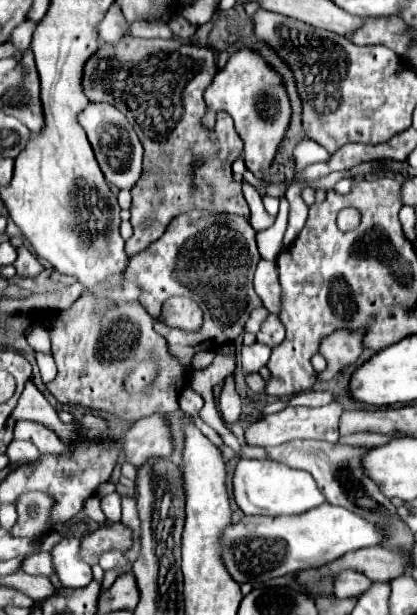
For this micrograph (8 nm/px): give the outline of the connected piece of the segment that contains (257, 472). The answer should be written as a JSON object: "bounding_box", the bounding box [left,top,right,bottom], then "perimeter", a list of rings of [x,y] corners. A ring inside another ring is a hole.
{"bounding_box":[233,459,325,515],"perimeter":[[[241,459],[233,473],[233,497],[245,515],[297,515],[325,501],[315,479],[299,469],[291,469],[273,459]]]}

